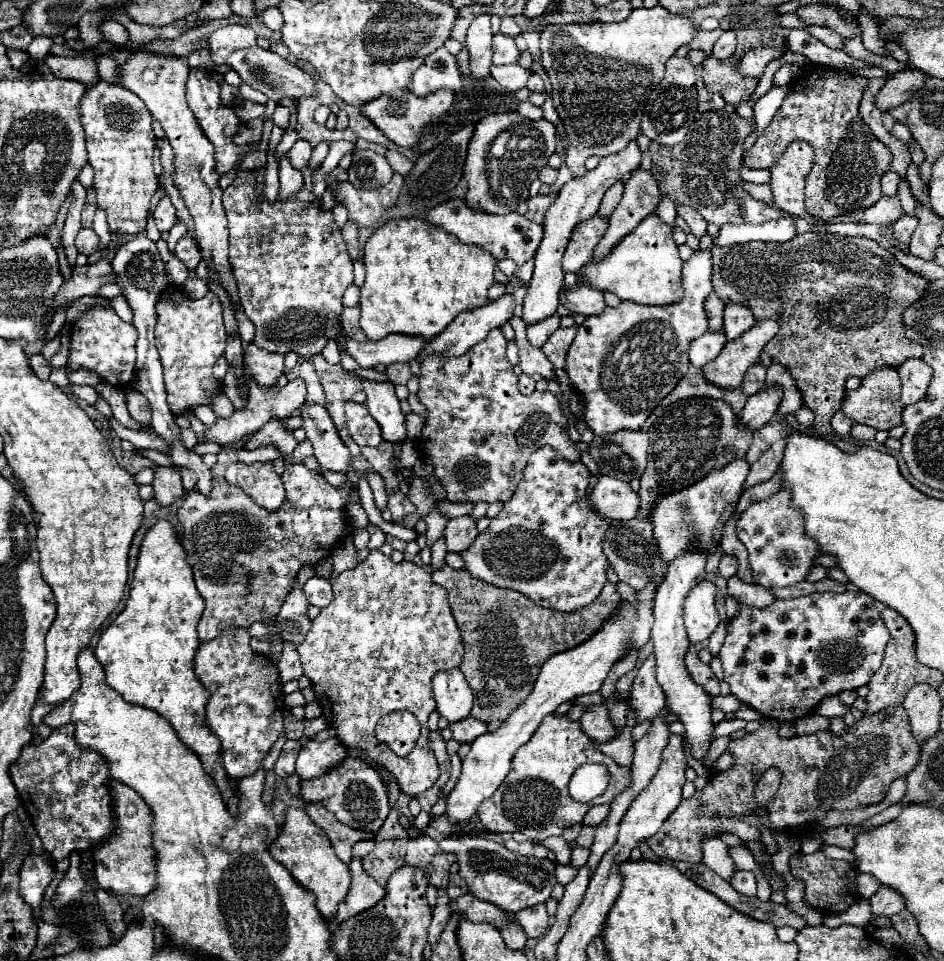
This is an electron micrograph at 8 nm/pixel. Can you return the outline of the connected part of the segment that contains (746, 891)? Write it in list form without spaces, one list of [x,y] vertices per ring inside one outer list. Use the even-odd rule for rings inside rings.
[[[737,871],[731,879],[731,885],[741,895],[755,895],[755,875],[751,871]]]

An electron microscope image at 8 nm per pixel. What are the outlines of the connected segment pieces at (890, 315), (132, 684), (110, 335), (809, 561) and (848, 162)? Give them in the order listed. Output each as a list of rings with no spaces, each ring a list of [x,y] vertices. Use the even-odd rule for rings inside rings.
[[[801,233],[785,243],[749,241],[733,247],[715,247],[713,255],[713,291],[725,303],[747,305],[755,321],[773,319],[779,323],[779,333],[769,341],[765,353],[771,361],[789,369],[795,379],[803,405],[815,413],[813,433],[841,447],[845,453],[857,451],[857,443],[843,441],[833,433],[831,417],[841,409],[845,399],[847,377],[865,377],[875,367],[897,369],[905,359],[921,357],[923,347],[911,343],[903,333],[903,309],[915,303],[927,281],[907,271],[887,249],[873,245],[867,237],[841,237],[827,233]]]
[[[157,521],[145,535],[133,573],[129,601],[123,613],[101,635],[95,657],[103,665],[105,683],[133,705],[157,711],[165,717],[179,739],[199,755],[205,771],[215,779],[231,815],[239,815],[239,791],[221,761],[221,741],[205,727],[209,691],[193,673],[193,657],[199,649],[197,623],[205,601],[195,589],[185,551],[169,521]]]
[[[93,307],[73,323],[67,367],[85,367],[89,371],[95,371],[115,387],[127,387],[133,381],[135,371],[135,343],[137,329],[133,327],[133,323],[125,323],[123,319],[119,319],[111,307]]]
[[[775,491],[769,499],[757,501],[743,511],[737,521],[737,539],[749,553],[753,583],[767,589],[805,581],[815,567],[815,559],[823,555],[823,551],[817,551],[817,543],[805,535],[805,519],[801,519],[801,513],[793,507],[789,491]]]
[[[815,63],[801,67],[801,75],[789,83],[789,93],[773,121],[743,155],[745,167],[769,169],[789,143],[803,139],[815,149],[815,163],[805,187],[805,207],[813,217],[831,219],[877,203],[883,197],[879,183],[883,173],[889,171],[893,155],[889,155],[889,149],[869,131],[869,125],[859,115],[859,103],[867,85],[869,79],[835,67]]]

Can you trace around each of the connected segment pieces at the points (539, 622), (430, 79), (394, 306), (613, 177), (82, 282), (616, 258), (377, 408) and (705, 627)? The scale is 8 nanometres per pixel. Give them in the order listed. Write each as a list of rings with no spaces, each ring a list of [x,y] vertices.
[[[449,565],[441,571],[433,571],[433,581],[447,591],[453,617],[463,635],[465,657],[459,669],[475,695],[471,717],[485,723],[507,719],[533,691],[545,659],[567,651],[577,643],[585,643],[585,639],[617,611],[617,603],[621,603],[621,595],[613,583],[605,583],[591,605],[575,613],[559,613],[535,605],[517,591],[489,585],[469,575],[469,571],[455,571]]]
[[[445,47],[425,57],[421,67],[413,73],[411,81],[411,91],[421,97],[441,87],[451,87],[455,91],[461,89],[461,71],[455,57]]]
[[[391,219],[383,223],[365,243],[365,285],[361,287],[361,329],[371,341],[379,341],[391,333],[433,339],[459,313],[489,303],[487,291],[495,283],[493,273],[497,261],[477,245],[465,245],[441,227],[433,227],[425,219]]]
[[[633,140],[623,151],[609,155],[609,157],[603,157],[593,171],[587,171],[583,177],[575,177],[563,185],[555,203],[545,213],[545,221],[543,221],[545,235],[543,235],[543,241],[541,241],[537,253],[535,253],[535,271],[533,271],[533,279],[529,283],[527,297],[523,303],[523,321],[527,325],[533,325],[533,323],[553,315],[557,305],[559,305],[559,289],[563,287],[561,259],[563,259],[565,247],[573,235],[573,227],[577,227],[577,223],[585,223],[585,219],[591,219],[593,215],[597,215],[605,191],[611,185],[615,185],[625,173],[631,173],[633,169],[637,169],[640,163],[641,150],[636,141]]]
[[[101,259],[95,265],[73,267],[71,277],[63,281],[61,291],[57,291],[57,299],[53,299],[53,313],[59,307],[69,307],[75,299],[83,295],[95,295],[97,289],[107,283],[115,283],[113,267],[107,259]]]
[[[651,213],[603,261],[587,263],[581,269],[581,275],[589,279],[591,287],[599,291],[611,291],[623,301],[641,305],[669,305],[683,299],[681,267],[683,261],[673,241],[671,227],[663,223],[655,213]]]
[[[359,377],[367,395],[367,409],[371,417],[381,425],[383,439],[389,443],[403,443],[407,437],[405,415],[399,409],[399,399],[395,395],[393,383],[377,383]]]
[[[701,581],[685,599],[685,627],[689,641],[701,643],[709,639],[717,625],[719,615],[715,609],[715,585],[711,581]]]

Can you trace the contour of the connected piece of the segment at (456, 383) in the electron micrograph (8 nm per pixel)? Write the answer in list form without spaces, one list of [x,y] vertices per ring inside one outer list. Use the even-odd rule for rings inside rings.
[[[497,327],[461,357],[447,359],[443,355],[429,355],[425,361],[421,361],[417,397],[427,407],[427,419],[417,445],[427,457],[431,457],[435,465],[435,475],[445,485],[451,503],[509,501],[513,491],[517,489],[517,483],[523,477],[523,469],[529,455],[543,445],[551,445],[569,461],[579,461],[581,457],[575,443],[569,439],[569,423],[559,407],[557,397],[549,391],[523,395],[519,391],[513,365],[505,357],[505,349],[507,339]]]

